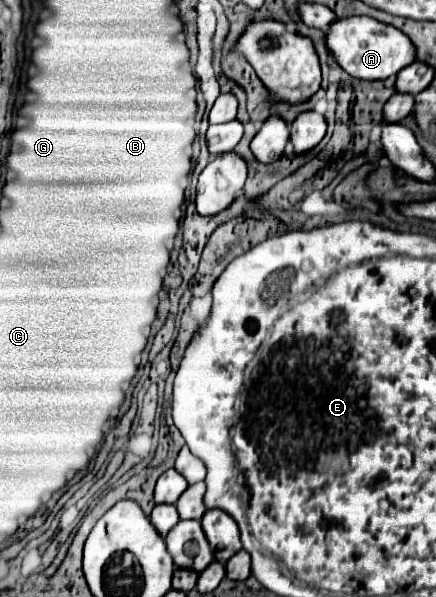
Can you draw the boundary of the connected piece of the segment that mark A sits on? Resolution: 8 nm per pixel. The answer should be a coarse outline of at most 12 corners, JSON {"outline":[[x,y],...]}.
{"outline":[[370,16],[324,32],[354,78],[386,80],[414,62],[408,36]]}

